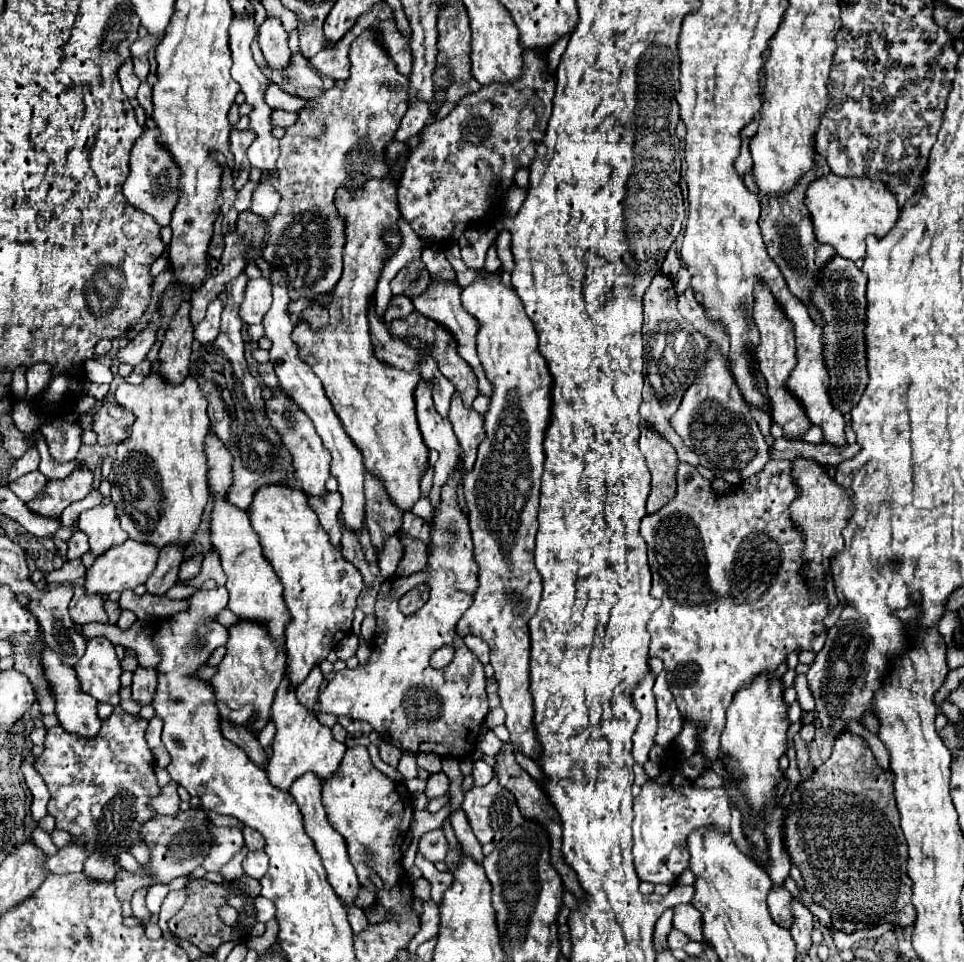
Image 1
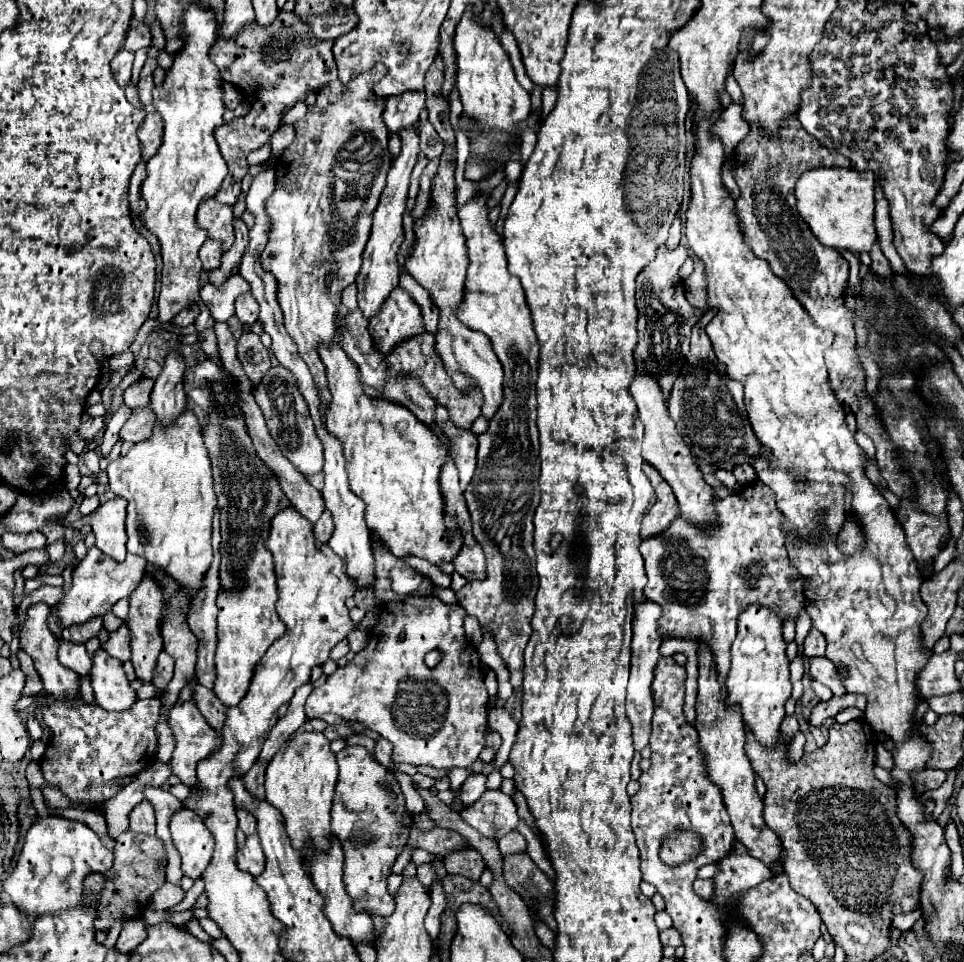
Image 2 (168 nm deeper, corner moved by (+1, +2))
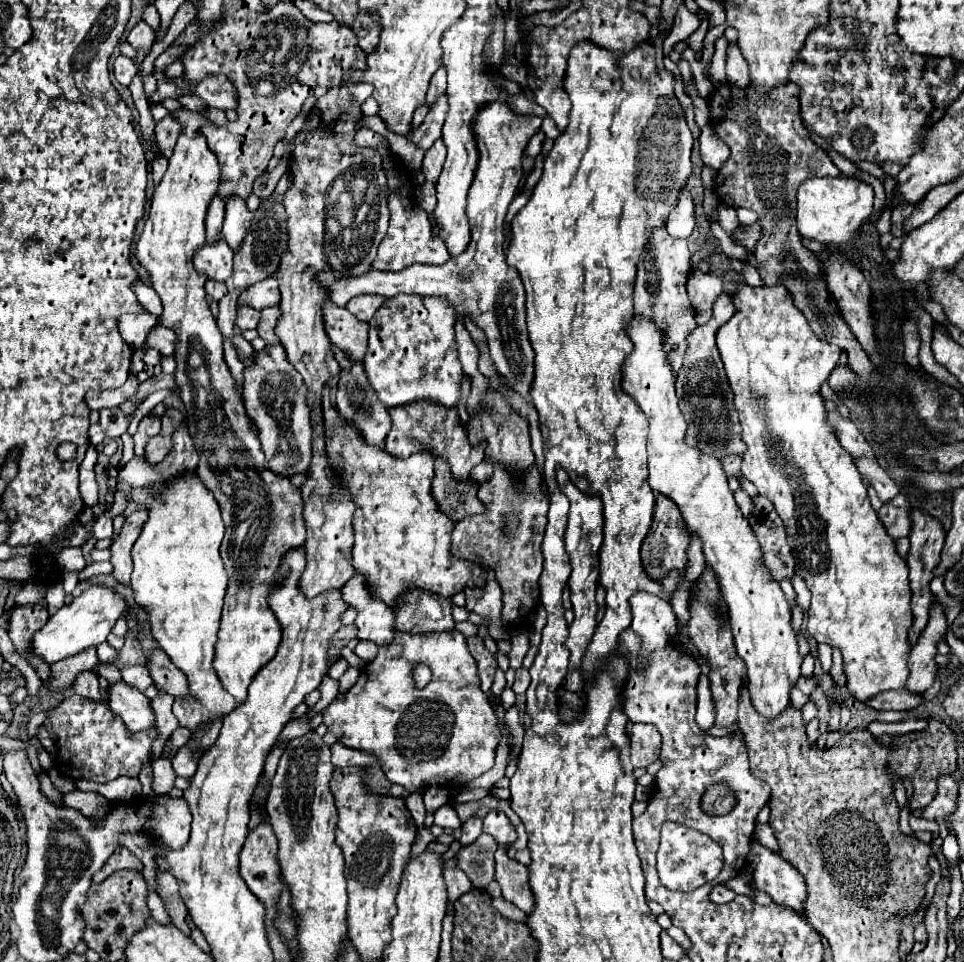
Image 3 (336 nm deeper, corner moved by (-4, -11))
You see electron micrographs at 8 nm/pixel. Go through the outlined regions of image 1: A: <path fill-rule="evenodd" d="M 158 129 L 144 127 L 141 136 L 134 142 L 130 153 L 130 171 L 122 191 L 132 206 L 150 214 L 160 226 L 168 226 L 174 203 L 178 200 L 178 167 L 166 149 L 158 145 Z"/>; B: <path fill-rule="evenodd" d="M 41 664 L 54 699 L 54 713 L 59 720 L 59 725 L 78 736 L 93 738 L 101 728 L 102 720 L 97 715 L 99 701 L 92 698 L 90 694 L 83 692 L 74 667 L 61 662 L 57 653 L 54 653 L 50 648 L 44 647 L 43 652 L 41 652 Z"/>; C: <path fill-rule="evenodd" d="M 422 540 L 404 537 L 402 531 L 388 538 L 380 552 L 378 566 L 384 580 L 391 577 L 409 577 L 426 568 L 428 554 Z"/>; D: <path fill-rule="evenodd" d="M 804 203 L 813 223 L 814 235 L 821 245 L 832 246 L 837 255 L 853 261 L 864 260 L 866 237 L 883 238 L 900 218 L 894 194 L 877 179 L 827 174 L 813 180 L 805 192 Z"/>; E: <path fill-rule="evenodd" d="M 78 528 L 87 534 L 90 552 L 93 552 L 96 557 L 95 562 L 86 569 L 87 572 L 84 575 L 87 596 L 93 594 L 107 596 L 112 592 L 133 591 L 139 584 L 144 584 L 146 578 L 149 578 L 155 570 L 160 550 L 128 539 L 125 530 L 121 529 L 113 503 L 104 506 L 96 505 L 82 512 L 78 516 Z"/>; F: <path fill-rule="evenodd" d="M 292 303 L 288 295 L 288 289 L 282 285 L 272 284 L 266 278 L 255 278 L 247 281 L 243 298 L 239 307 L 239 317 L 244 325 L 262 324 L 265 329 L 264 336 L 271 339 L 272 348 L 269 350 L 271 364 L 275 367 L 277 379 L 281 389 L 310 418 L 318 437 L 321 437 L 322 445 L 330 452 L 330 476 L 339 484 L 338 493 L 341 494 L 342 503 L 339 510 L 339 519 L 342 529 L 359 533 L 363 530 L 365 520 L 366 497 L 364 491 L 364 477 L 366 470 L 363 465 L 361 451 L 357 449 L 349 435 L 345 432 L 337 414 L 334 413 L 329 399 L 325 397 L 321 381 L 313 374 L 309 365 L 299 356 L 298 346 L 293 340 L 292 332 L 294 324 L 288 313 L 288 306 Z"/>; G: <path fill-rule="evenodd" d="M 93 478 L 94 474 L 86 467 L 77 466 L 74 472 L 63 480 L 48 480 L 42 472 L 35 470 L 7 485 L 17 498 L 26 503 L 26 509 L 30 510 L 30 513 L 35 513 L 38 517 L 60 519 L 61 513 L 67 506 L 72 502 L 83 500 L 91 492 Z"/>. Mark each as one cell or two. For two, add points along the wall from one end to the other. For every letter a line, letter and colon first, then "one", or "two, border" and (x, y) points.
A: one
B: one
C: two, border (396, 536), (404, 547), (403, 555), (395, 569), (396, 576)
D: one
E: two, border (128, 539), (111, 548), (95, 556)
F: two, border (272, 284), (269, 287), (269, 307), (262, 316), (262, 323)
G: two, border (48, 480), (41, 493), (32, 497), (26, 503)

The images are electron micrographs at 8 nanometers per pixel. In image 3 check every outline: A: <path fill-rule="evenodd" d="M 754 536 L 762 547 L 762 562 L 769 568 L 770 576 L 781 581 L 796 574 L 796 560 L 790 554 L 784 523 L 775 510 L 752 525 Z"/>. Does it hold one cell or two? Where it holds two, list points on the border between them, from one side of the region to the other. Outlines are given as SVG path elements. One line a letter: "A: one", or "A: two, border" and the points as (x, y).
A: one

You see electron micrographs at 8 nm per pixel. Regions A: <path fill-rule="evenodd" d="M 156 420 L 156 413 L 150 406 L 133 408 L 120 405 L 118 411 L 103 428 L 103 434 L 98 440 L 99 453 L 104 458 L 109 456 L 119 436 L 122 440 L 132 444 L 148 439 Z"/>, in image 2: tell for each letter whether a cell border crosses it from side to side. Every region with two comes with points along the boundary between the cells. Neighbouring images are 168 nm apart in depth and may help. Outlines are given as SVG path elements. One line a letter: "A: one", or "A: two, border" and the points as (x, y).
A: two, border (131, 407), (125, 422), (119, 429), (119, 435)

